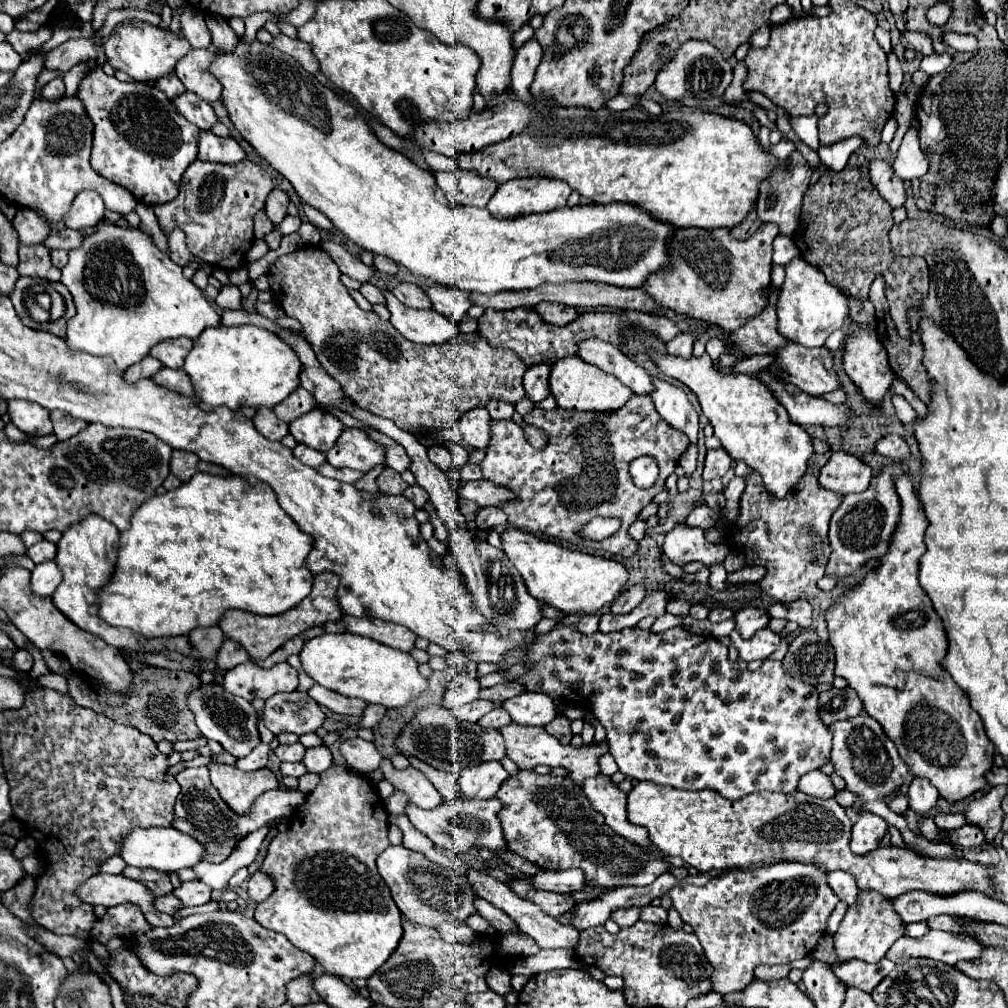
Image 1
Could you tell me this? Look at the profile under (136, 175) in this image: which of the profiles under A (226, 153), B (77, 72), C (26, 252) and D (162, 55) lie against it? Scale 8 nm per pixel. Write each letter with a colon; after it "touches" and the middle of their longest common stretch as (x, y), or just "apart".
A: touches (197, 143)
B: touches (80, 81)
C: apart
D: touches (143, 81)

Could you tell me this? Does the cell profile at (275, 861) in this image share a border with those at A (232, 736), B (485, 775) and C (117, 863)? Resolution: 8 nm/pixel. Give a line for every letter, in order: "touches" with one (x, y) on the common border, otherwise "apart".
A: apart
B: apart
C: apart

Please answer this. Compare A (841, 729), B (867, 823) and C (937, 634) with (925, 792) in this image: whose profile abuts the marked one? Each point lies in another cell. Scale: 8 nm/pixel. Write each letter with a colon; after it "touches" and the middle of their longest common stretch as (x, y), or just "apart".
A: touches (909, 784)
B: apart
C: touches (930, 782)

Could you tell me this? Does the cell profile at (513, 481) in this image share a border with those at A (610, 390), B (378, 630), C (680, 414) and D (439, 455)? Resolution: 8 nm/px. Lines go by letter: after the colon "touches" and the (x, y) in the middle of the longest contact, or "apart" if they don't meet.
A: touches (596, 411)
B: apart
C: touches (673, 427)
D: apart

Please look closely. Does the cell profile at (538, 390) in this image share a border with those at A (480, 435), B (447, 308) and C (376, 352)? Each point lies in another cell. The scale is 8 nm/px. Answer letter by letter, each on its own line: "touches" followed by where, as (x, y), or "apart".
A: apart
B: apart
C: touches (522, 382)

